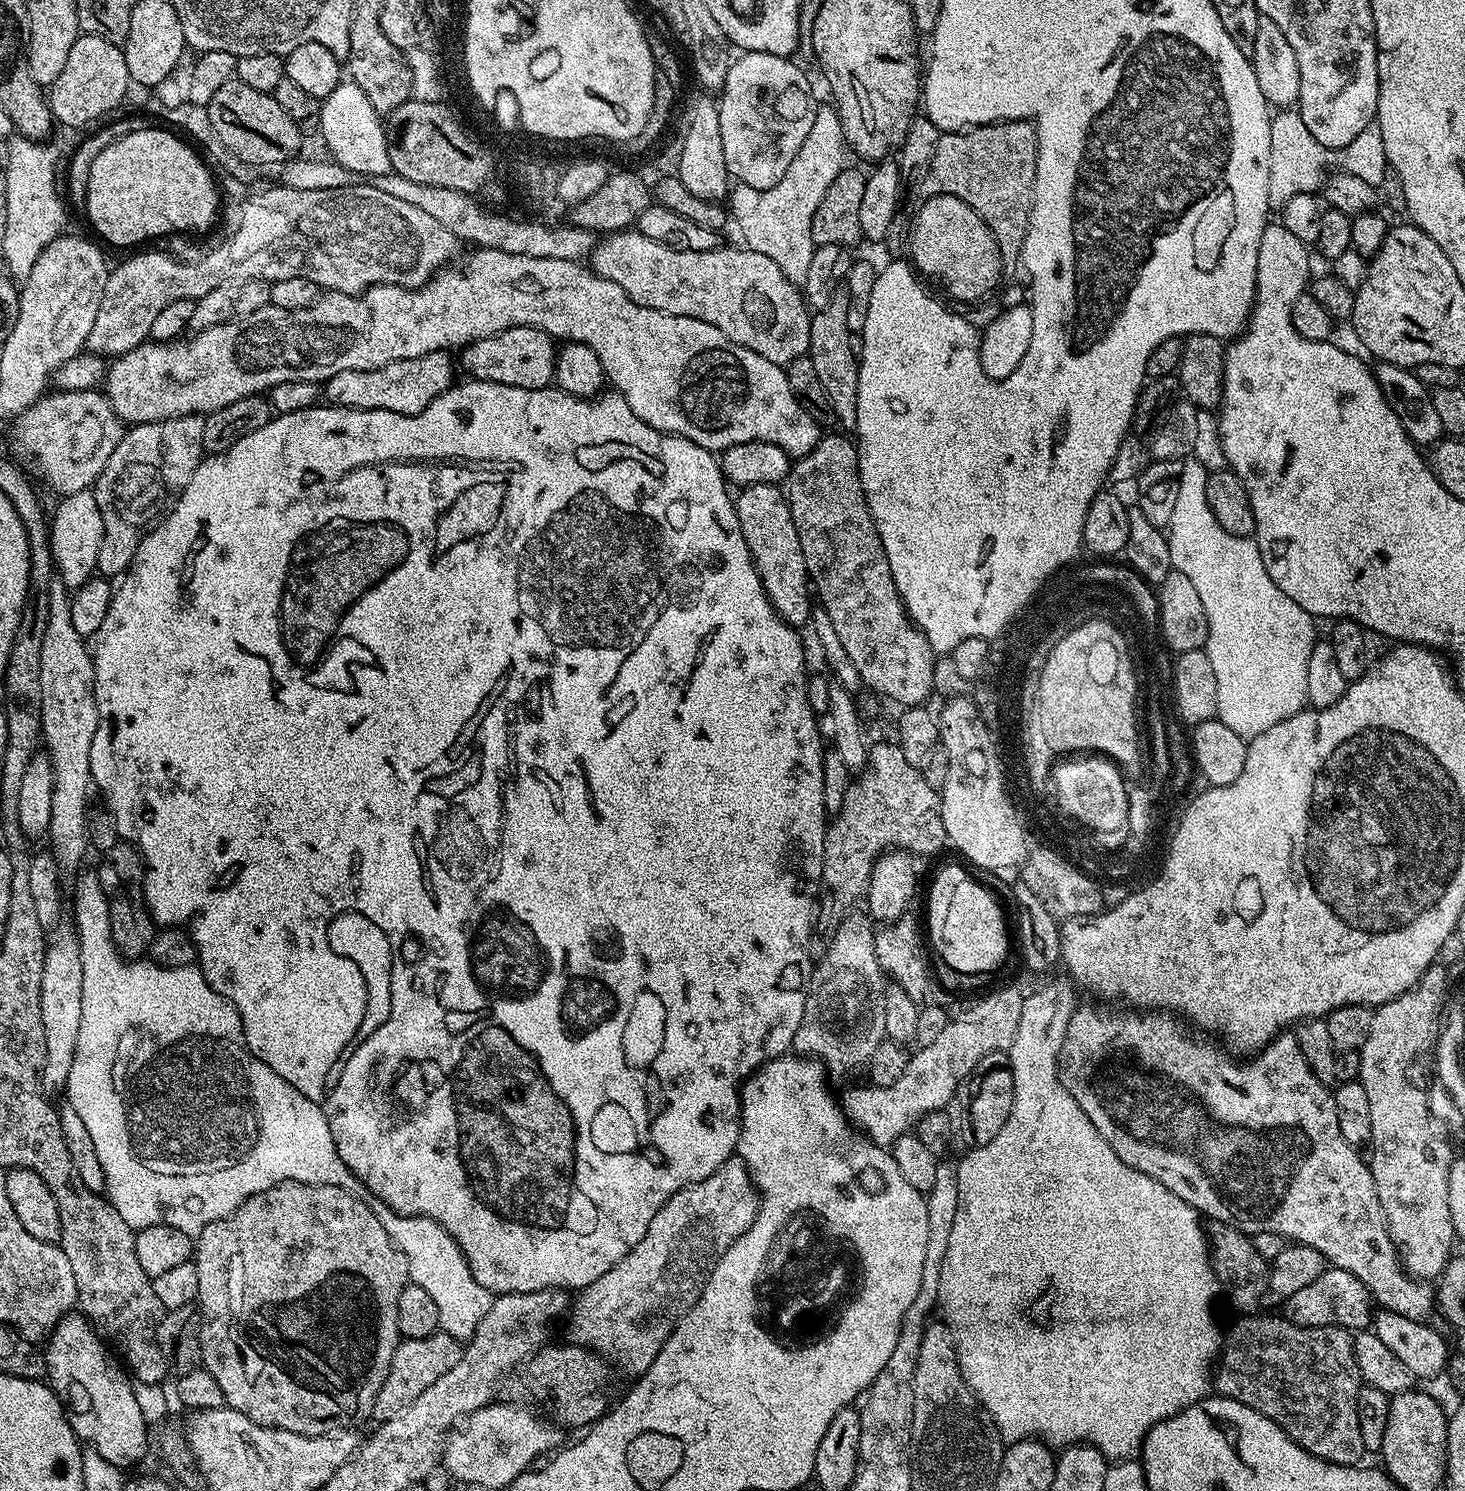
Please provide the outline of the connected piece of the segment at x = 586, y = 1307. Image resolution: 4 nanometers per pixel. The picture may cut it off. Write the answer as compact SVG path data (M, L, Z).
M733 1154L710 1178L702 1178L702 1182L694 1182L678 1190L654 1214L650 1226L646 1226L646 1234L626 1258L622 1258L598 1282L590 1282L590 1286L579 1289L571 1301L566 1313L568 1320L567 1339L574 1344L581 1344L597 1352L608 1361L609 1365L629 1372L632 1378L638 1378L654 1362L654 1358L662 1350L666 1338L680 1321L680 1317L688 1311L691 1304L696 1304L722 1254L730 1250L730 1246L746 1230L750 1228L760 1209L760 1194L752 1182L752 1175L739 1155Z

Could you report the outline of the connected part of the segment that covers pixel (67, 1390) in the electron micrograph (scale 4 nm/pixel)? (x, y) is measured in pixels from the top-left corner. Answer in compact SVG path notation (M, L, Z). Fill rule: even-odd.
M76 1310L62 1317L52 1329L52 1335L46 1341L43 1354L48 1367L47 1383L64 1405L64 1414L74 1430L76 1439L93 1448L98 1454L102 1454L102 1458L106 1458L121 1470L128 1470L131 1464L138 1463L148 1452L150 1426L142 1418L142 1410L138 1410L138 1401L134 1399L133 1381L129 1373L110 1351L109 1345L97 1336L95 1328L88 1323L88 1319Z

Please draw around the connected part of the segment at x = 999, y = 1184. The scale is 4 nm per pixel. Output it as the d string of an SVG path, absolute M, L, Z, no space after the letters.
M1065 982L1065 984L1048 984L1038 992L1031 993L1029 991L1025 995L1022 1002L1022 1018L1018 1018L1018 1034L1007 1050L1008 1069L1012 1071L1012 1077L1014 1078L1014 1102L1010 1106L1010 1118L1006 1118L1002 1130L998 1130L998 1134L994 1134L994 1138L990 1138L990 1142L986 1142L986 1146L969 1147L967 1149L968 1153L961 1160L958 1160L956 1164L958 1210L954 1214L954 1227L950 1229L950 1242L946 1246L946 1258L942 1258L942 1274L938 1278L938 1298L936 1303L938 1305L938 1316L940 1312L939 1319L948 1327L948 1333L952 1335L956 1361L962 1370L962 1378L966 1382L966 1386L970 1386L970 1390L976 1395L976 1399L987 1407L989 1413L994 1414L996 1429L1000 1431L1000 1437L1005 1442L1039 1438L1056 1450L1063 1450L1073 1444L1086 1443L1096 1447L1109 1461L1115 1462L1133 1459L1143 1449L1144 1439L1148 1437L1148 1431L1155 1424L1170 1418L1174 1414L1178 1414L1182 1410L1186 1410L1190 1406L1194 1406L1199 1400L1208 1399L1213 1391L1214 1365L1222 1347L1222 1328L1220 1332L1220 1324L1216 1321L1216 1312L1212 1309L1212 1303L1216 1300L1216 1292L1218 1296L1218 1281L1216 1279L1216 1271L1212 1268L1210 1245L1200 1213L1196 1209L1191 1208L1186 1202L1182 1202L1182 1198L1178 1198L1178 1194L1170 1194L1170 1190L1166 1190L1166 1186L1162 1186L1162 1182L1158 1182L1154 1178L1150 1178L1146 1174L1126 1166L1126 1162L1122 1162L1122 1158L1118 1158L1118 1154L1114 1154L1114 1150L1106 1142L1106 1138L1102 1138L1102 1134L1098 1134L1098 1130L1094 1130L1090 1118L1086 1118L1086 1114L1082 1114L1082 1106L1078 1106L1078 1102L1074 1102L1070 1090L1066 1090L1066 1086L1062 1086L1056 1059L1062 1048L1062 1038L1065 1037L1068 1019L1076 1004L1076 1001L1072 998L1072 992L1074 993L1073 985Z

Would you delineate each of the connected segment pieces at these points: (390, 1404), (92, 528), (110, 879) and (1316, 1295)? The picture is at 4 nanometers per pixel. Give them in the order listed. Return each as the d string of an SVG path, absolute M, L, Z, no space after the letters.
M443 1330L432 1332L426 1338L401 1339L399 1346L394 1350L394 1358L390 1362L386 1382L382 1382L382 1390L378 1390L378 1398L374 1398L372 1416L378 1418L377 1421L380 1422L394 1418L394 1414L406 1410L406 1406L410 1406L410 1402L414 1402L418 1394L434 1386L434 1382L438 1382L438 1378L449 1372L458 1363L458 1358L463 1356L464 1348L461 1341L454 1339L449 1332Z
M78 490L78 494L60 496L57 499L56 509L50 512L50 527L48 529L48 540L52 543L52 557L56 563L56 576L62 581L65 588L75 590L93 579L97 575L98 550L102 546L102 514L98 510L95 491Z
M121 842L106 850L99 857L100 885L106 894L110 934L116 951L125 958L140 958L148 951L158 928L148 912L148 903L144 897L144 859L134 844Z
M1329 1267L1320 1275L1318 1282L1310 1282L1303 1290L1297 1290L1283 1301L1283 1315L1303 1328L1318 1326L1338 1326L1349 1330L1364 1330L1372 1323L1374 1304L1368 1295L1366 1286L1341 1268Z

